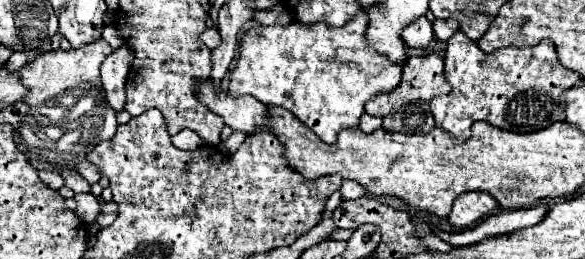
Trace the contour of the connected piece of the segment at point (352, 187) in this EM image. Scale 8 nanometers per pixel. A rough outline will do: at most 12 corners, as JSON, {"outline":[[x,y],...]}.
{"outline":[[343,182],[343,198],[365,196],[359,182]]}

